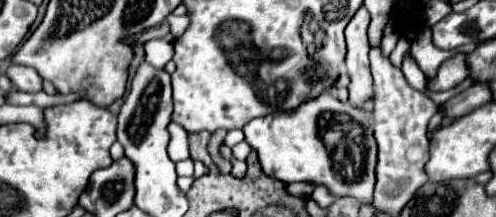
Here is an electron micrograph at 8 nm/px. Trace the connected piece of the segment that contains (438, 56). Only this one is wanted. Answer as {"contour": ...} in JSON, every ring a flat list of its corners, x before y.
{"contour":[[423,25,419,29,419,33,415,35,415,39,411,41,411,57,417,61,417,65,421,67,421,71,425,73,427,79,435,77,437,75,437,69,443,61,455,57,457,53,470,53,475,50,478,43,470,43,461,45,457,49,451,49,451,51,443,51,439,47,433,45,433,39,431,39,431,29,429,25]]}

